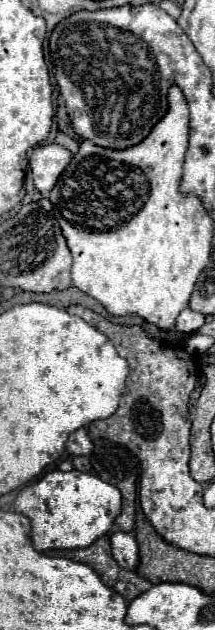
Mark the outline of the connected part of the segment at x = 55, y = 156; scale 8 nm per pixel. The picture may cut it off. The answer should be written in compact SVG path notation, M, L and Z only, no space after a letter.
M44 143L32 149L30 169L34 175L34 185L40 193L48 193L58 181L60 173L70 163L72 153L58 143Z

